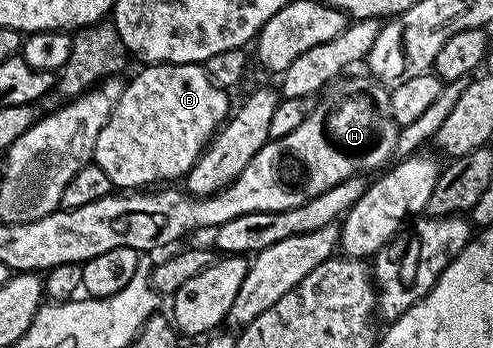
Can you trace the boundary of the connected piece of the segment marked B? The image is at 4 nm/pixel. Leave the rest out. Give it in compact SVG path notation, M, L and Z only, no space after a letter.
M160 62L142 69L132 82L124 85L95 145L94 165L109 176L112 187L123 192L151 188L154 182L167 184L170 178L186 176L232 109L228 91L217 88L200 63Z

